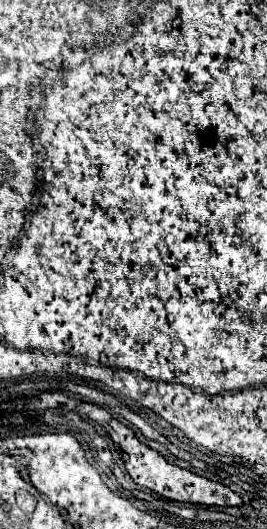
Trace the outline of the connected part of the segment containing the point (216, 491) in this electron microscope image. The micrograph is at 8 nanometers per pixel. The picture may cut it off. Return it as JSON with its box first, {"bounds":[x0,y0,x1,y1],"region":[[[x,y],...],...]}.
{"bounds":[83,404,243,507],"region":[[[85,404],[83,406],[83,416],[93,420],[95,424],[99,426],[107,426],[111,430],[111,438],[115,440],[115,444],[119,446],[119,450],[125,454],[125,468],[127,472],[131,474],[133,482],[139,484],[139,486],[145,486],[157,494],[161,494],[163,498],[167,500],[175,500],[175,502],[189,502],[189,504],[203,504],[203,506],[215,507],[215,506],[225,506],[225,507],[240,507],[243,504],[243,500],[231,492],[227,486],[219,484],[219,482],[211,482],[207,478],[201,478],[189,470],[183,470],[183,468],[177,468],[173,464],[169,464],[159,452],[143,446],[141,442],[135,440],[133,432],[123,426],[119,420],[113,420],[111,412],[97,406],[97,404]]]}

